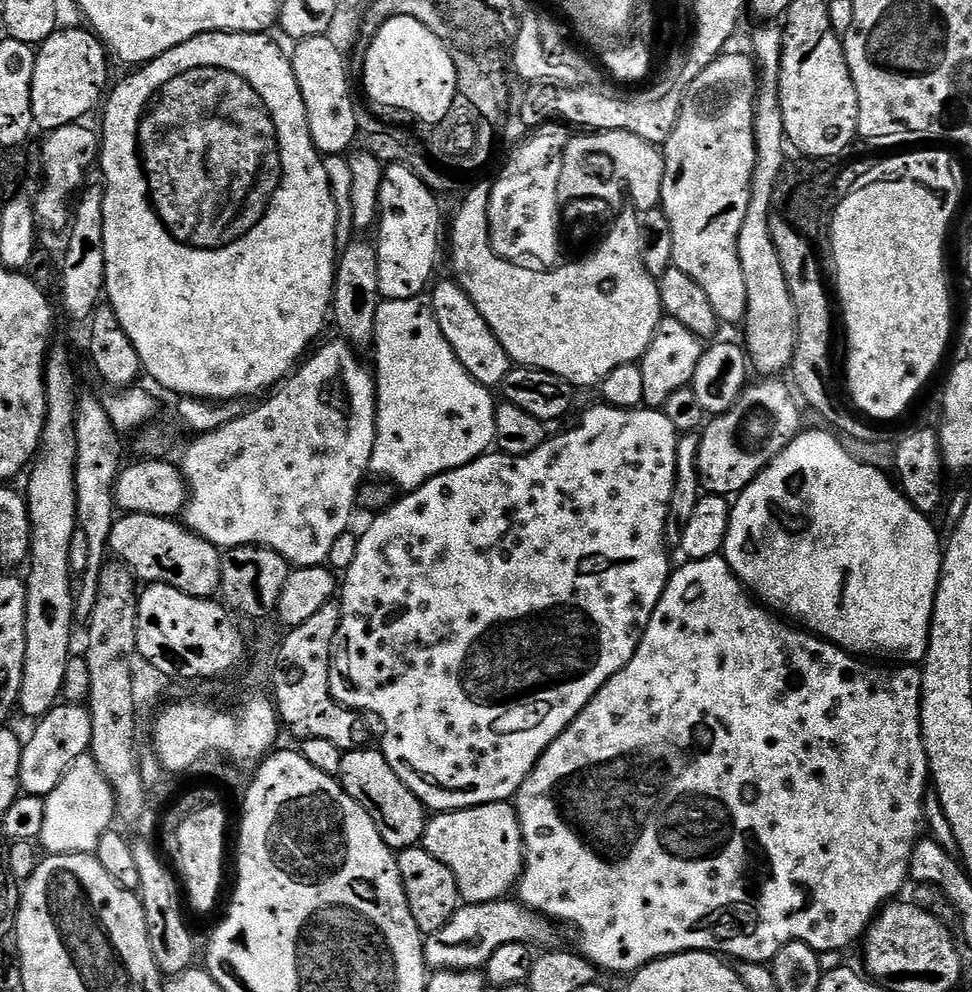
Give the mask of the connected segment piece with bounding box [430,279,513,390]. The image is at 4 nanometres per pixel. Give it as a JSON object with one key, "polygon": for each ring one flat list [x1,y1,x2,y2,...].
{"polygon":[[448,279,434,288,431,289,433,292,430,307,432,313,436,315,436,321,446,342,450,342,450,350,454,350,458,362,462,362,470,378,474,378,489,390,495,389,502,382,502,378,506,378,508,369,513,367,511,358,506,354,506,350,502,350,498,338,494,338,490,326,486,326,486,318,478,314,470,298,459,286]]}

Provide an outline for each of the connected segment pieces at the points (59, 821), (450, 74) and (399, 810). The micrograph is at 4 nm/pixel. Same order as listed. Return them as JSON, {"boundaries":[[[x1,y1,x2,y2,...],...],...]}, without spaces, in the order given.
{"boundaries":[[[90,754,79,756,74,766,66,770,62,782,58,782,56,789,46,797,44,805,46,822,42,822,38,844,45,853,57,856,75,852,95,853,98,842,117,819,116,796]],[[391,16,367,41,368,53,364,56,364,92,376,104,384,108,397,108,409,112,432,126,439,126,450,114,450,106,458,99,458,74,454,70,454,58,442,46,442,42,422,22,409,16]],[[361,746,353,752,346,752,340,758,338,779,346,795,354,798,374,822,382,842,393,850,415,848,421,843,426,823,426,809,423,802,408,789,390,770,386,758,375,747]]]}

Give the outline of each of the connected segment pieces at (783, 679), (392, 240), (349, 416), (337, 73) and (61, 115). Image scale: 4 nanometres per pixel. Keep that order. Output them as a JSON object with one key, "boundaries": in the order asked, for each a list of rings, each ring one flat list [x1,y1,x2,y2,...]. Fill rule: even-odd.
{"boundaries":[[[717,554,717,555,715,555,715,556,711,556,711,557,710,557,710,558,706,558,706,559,705,559,705,560,690,560,690,561,687,561,687,562,684,562,684,563,681,563,681,565,682,565,682,566,681,566,681,568,680,568,680,569,678,569,678,570,677,570,677,572,676,572,676,569,675,569,675,571,673,571,673,572,672,572,672,573,671,573,671,575,669,575,669,577,668,577,668,585,667,585,667,586,666,586,666,587,664,587,664,593,663,593,663,594,661,594,661,595,660,595,660,600,659,600,659,602,658,602,658,603,656,603,656,607,655,607,655,608,653,608,653,609,652,609,652,613,651,613,651,614,650,614,650,615,649,615,649,616,648,616,648,618,647,618,647,621,646,621,646,623,645,623,645,624,644,624,644,625,643,625,643,628,642,628,642,631,641,631,641,633,640,633,640,635,639,635,639,637,638,637,638,639,637,639,637,641,636,641,636,653,634,653,634,654,633,654,633,656,632,656,632,657,631,657,631,658,630,658,630,662,626,662,626,666,625,666,625,667,624,667,624,668,623,668,623,669,622,669,622,670,618,670,618,671,617,671,617,672,615,672,615,674,613,674,613,675,612,675,612,677,611,677,611,678,610,678,610,679,608,679,608,681,606,681,606,683,605,683,605,684,603,684,603,685,602,685,602,687,601,687,601,688,599,688,599,689,598,689,598,690,597,690,597,691,596,691,596,692,595,692,595,693,594,693,594,695,592,695,592,700,591,700,591,702,589,702,589,703,588,703,588,704,587,704,587,705,586,705,586,707,584,707,584,708,583,708,583,710,581,710,581,712,580,712,580,713,579,713,579,714,577,714,577,716,575,716,575,718,574,718,574,719,573,719,573,720,572,720,572,725,570,725,570,727,569,727,569,728,567,728,567,729,566,729,566,731,564,731,564,733,562,733,562,735,560,735,560,737,559,737,559,738,558,738,558,739,556,739,556,741,555,741,555,742,553,742,553,744,552,744,552,745,551,745,551,746,549,746,549,748,548,748,548,749,546,749,546,751,544,751,544,752,543,752,543,753,542,753,542,754,541,754,541,756,540,756,540,761,539,761,539,762,537,762,537,763,536,763,536,765,534,765,534,766,533,766,533,768,532,768,532,772,531,772,531,774,529,774,529,776,528,776,528,777,526,777,526,779,525,779,525,780,524,780,524,781,523,781,523,782,522,782,522,784,521,784,521,786,520,786,520,789,519,789,519,790,518,790,518,791,517,791,517,792,516,792,516,795,515,795,515,797,514,797,514,809,515,809,515,812,516,812,516,819,517,819,517,820,519,820,519,822,520,822,520,839,521,839,521,841,522,841,522,845,523,845,523,852,524,852,524,863,523,863,523,867,522,867,522,871,521,871,521,874,520,874,520,877,519,877,519,879,518,879,518,892,519,892,519,888,520,888,520,896,518,896,518,900,519,900,519,903,521,903,521,904,523,904,523,905,524,905,524,907,526,907,526,908,528,908,528,909,530,909,530,910,531,910,531,912,538,912,538,913,540,913,540,915,541,915,541,916,542,916,542,917,544,917,544,918,547,918,547,919,548,919,548,920,549,920,549,921,552,921,552,922,557,922,557,921,556,921,556,920,561,920,561,922,562,922,562,923,564,923,564,924,573,924,573,926,574,926,574,927,576,927,576,928,577,928,577,930,578,930,578,931,580,931,580,947,578,947,578,952,579,952,579,953,580,953,580,955,581,955,581,956,584,956,584,957,585,957,585,959,587,959,587,960,588,960,588,961,589,961,589,963,591,963,591,964,592,964,592,965,595,965,595,966,596,966,596,968,597,968,597,969,600,969,600,970,603,970,603,968,605,968,605,970,606,970,606,971,608,971,608,972,625,972,625,974,631,974,631,973,633,973,633,972,636,972,636,971,637,971,637,970,639,970,639,969,640,969,640,968,644,968,644,967,645,967,645,966,647,966,647,964,649,964,649,962,650,962,650,961,651,961,651,960,660,960,660,959,661,959,661,958,662,958,662,957,663,957,663,956,673,956,673,955,674,955,674,954,678,954,678,953,679,953,679,952,715,952,715,953,717,953,717,954,719,954,719,955,720,955,720,956,721,956,721,957,724,957,724,958,730,958,730,957,728,957,728,956,733,956,733,958,734,958,734,959,736,959,736,962,747,962,747,963,749,963,749,964,763,964,763,965,767,965,767,964,768,964,768,963,769,963,769,962,771,962,771,960,773,960,773,959,774,959,774,957,775,957,775,956,776,956,776,955,777,955,777,954,778,954,778,950,779,950,779,949,780,949,780,948,781,948,781,946,783,946,783,945,784,945,784,944,789,944,789,943,790,943,790,941,792,941,792,940,797,940,797,941,798,941,798,942,802,942,802,943,803,943,803,944,805,944,805,945,806,945,806,946,810,946,810,947,811,947,811,948,812,948,812,949,814,949,814,951,815,951,815,952,817,952,817,954,825,954,825,953,824,953,824,952,836,952,836,951,838,951,838,950,839,950,839,948,848,948,848,947,850,947,850,946,851,946,851,944,852,944,852,943,854,943,854,942,855,942,855,940,856,940,856,939,857,939,857,940,856,940,856,943,857,943,857,941,859,941,859,940,860,940,860,939,861,939,861,937,863,937,863,936,864,936,864,935,865,935,865,932,866,932,866,930,867,930,867,929,868,929,868,927,869,927,869,925,870,925,870,924,871,924,871,923,872,923,872,921,873,921,873,919,874,919,874,917,876,917,876,915,877,915,877,913,878,913,878,912,880,912,880,910,881,910,881,909,882,909,882,907,883,907,883,906,884,906,884,905,886,905,886,904,888,904,888,903,889,903,889,901,891,901,891,900,892,900,892,899,893,899,893,898,896,898,896,897,899,897,899,896,900,896,900,894,899,894,899,892,900,892,900,887,902,887,902,886,903,886,903,884,904,884,904,880,905,880,905,881,906,881,906,877,907,877,907,876,908,876,908,855,909,855,909,854,911,854,911,852,912,852,912,845,913,845,913,844,915,844,915,843,916,843,916,841,917,841,917,839,918,839,918,837,919,837,919,836,920,836,920,835,921,835,921,832,920,832,920,823,922,823,922,822,923,822,923,820,924,820,924,791,926,791,926,790,927,790,927,788,928,788,928,791,929,791,929,788,930,788,930,769,929,769,929,766,928,766,928,750,927,750,927,747,926,747,926,741,925,741,925,739,924,739,924,737,923,737,923,735,922,735,922,697,921,697,921,694,920,694,920,678,921,678,921,675,922,675,922,672,921,672,921,669,920,669,920,668,919,668,919,667,916,667,916,666,876,666,876,667,880,667,880,668,871,668,871,666,870,666,870,665,868,665,868,664,871,664,871,663,868,663,868,662,865,662,865,661,864,661,864,660,863,660,863,659,860,659,860,658,857,658,857,657,855,657,855,656,853,656,853,655,851,655,851,654,849,654,849,653,847,653,847,652,845,652,845,651,844,651,844,649,843,649,843,648,841,648,841,647,839,647,839,646,837,646,837,645,835,645,835,644,832,644,832,643,830,643,830,642,829,642,829,641,828,641,828,640,825,640,825,639,823,639,823,638,821,638,821,637,819,637,819,636,817,636,817,635,815,635,815,634,813,634,813,633,811,633,811,632,809,632,809,631,807,631,807,630,801,630,801,629,800,629,800,628,799,628,799,627,796,627,796,626,789,626,789,625,788,625,788,624,787,624,787,623,784,623,784,622,781,622,781,621,780,621,780,620,779,620,779,619,777,619,777,617,776,617,776,616,775,616,775,615,773,615,773,613,772,613,772,612,771,612,771,611,769,611,769,609,767,609,767,608,765,608,765,607,763,607,763,606,761,606,761,605,760,605,760,604,759,604,759,603,757,603,757,601,756,601,756,600,755,600,755,599,753,599,753,597,752,597,752,596,751,596,751,595,749,595,749,593,748,593,748,592,747,592,747,591,746,591,746,589,745,589,745,587,744,587,744,585,743,585,743,584,741,584,741,583,740,583,740,581,739,581,739,580,737,580,737,578,736,578,736,576,735,576,735,574,734,574,734,573,733,573,733,572,731,572,731,571,730,571,730,569,729,569,729,568,728,568,728,564,727,564,727,563,726,563,726,562,725,562,725,560,724,560,724,557,723,557,723,555,720,555,720,554]],[[390,164,384,168,378,190,378,223,375,225,374,247,378,260,378,290,384,300,415,300,425,295,428,279,436,268,436,251,440,248,440,204,433,192,412,170,401,164]],[[339,343,317,347,267,397,265,404,257,408,255,405,234,422,213,432,199,433,193,439,196,441,178,460,188,483,182,523,189,532,221,550,258,544,274,550,296,568,314,568,325,563,336,539,352,520,352,507,357,507,358,489,365,483,364,472,366,476,376,441,373,373,356,361,352,353,355,351,347,343]],[[327,35,311,36,299,41,290,52,294,78,298,78,298,90,306,106,308,133,316,151,325,157,347,153,356,140,356,108,348,89,348,68,339,46,328,39]],[[83,27,63,28,51,32,44,43,39,45,30,90,32,123,37,129,45,128,48,132,54,131,55,128,64,128,67,124,82,119,96,103,97,105,101,103,109,87,110,56,100,43,99,36],[100,95,102,95,101,100]]]}

